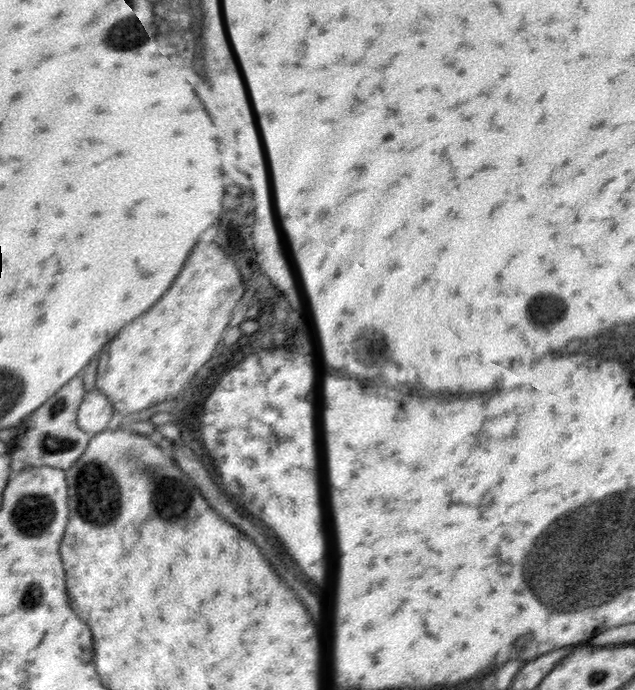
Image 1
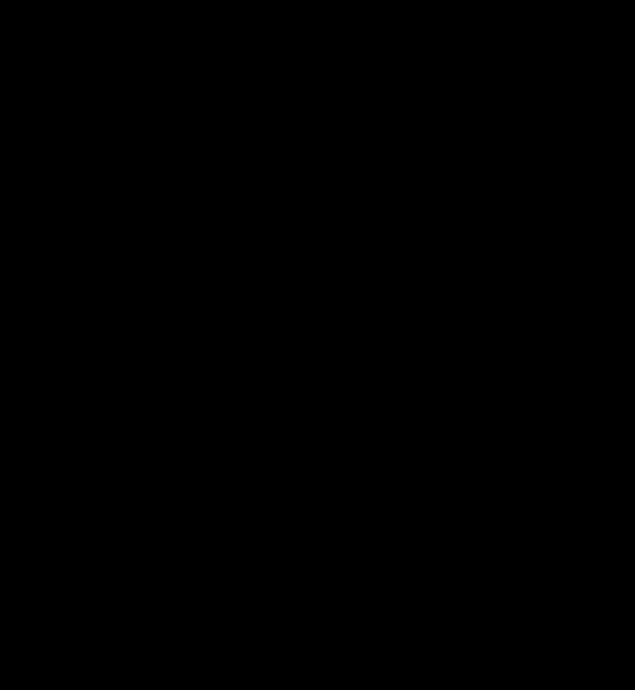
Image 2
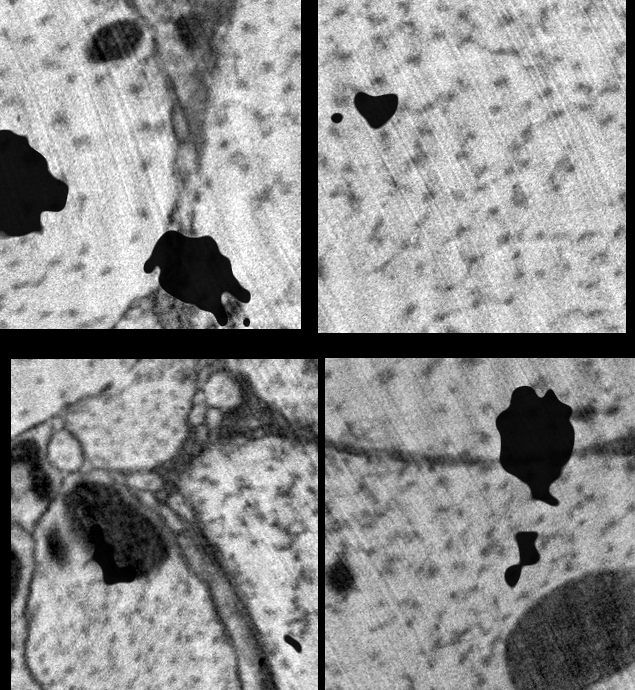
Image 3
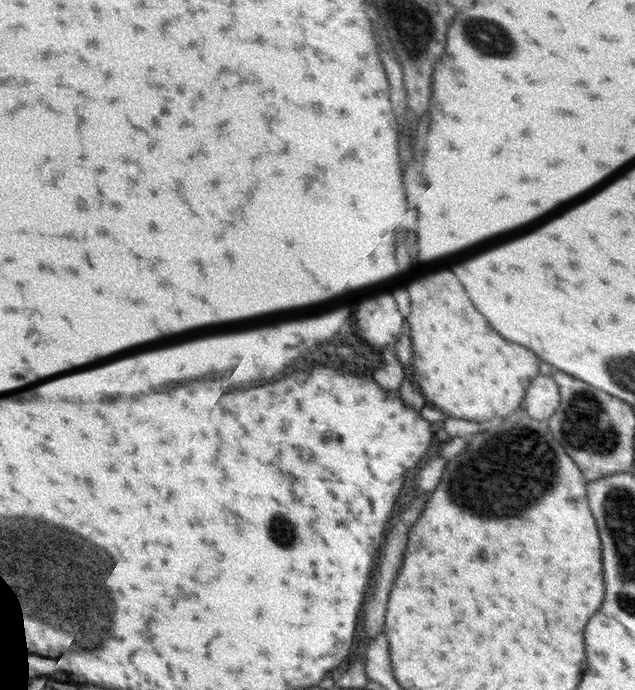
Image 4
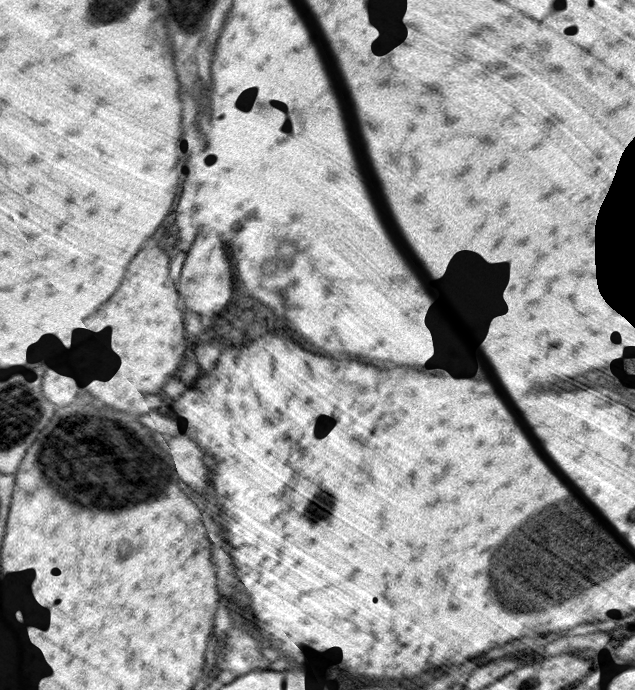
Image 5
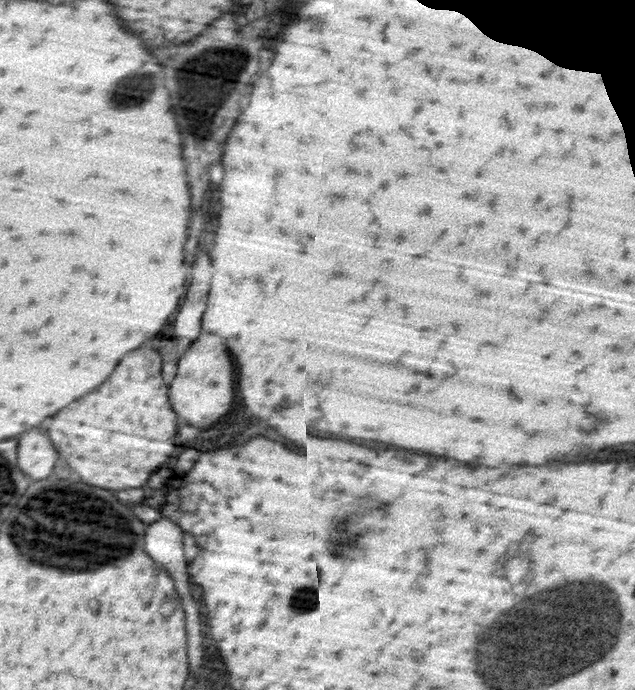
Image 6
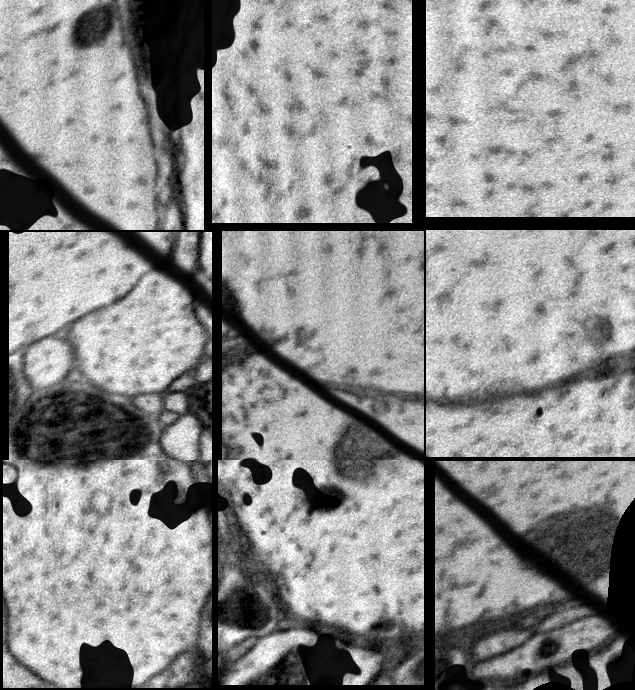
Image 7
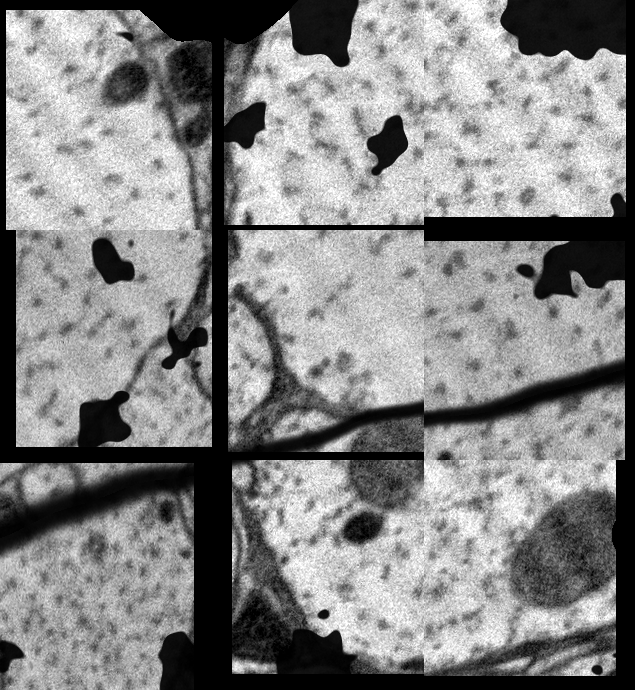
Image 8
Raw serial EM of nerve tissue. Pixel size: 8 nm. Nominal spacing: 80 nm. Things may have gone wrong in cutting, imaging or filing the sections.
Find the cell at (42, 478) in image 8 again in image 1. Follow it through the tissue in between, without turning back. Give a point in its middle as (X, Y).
(94, 413)

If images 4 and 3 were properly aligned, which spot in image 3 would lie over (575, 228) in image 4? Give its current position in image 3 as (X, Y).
(2, 276)

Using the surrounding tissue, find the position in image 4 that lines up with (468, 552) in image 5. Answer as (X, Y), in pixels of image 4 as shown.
(128, 591)

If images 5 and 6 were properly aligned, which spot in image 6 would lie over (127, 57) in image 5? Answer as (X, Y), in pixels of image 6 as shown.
(136, 146)

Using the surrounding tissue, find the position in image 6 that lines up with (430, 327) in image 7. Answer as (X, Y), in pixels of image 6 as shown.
(453, 396)

